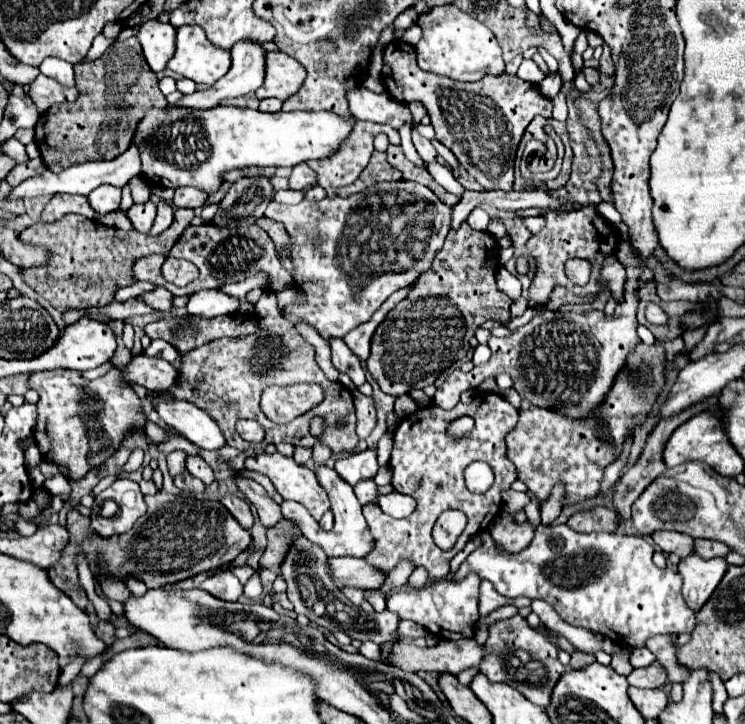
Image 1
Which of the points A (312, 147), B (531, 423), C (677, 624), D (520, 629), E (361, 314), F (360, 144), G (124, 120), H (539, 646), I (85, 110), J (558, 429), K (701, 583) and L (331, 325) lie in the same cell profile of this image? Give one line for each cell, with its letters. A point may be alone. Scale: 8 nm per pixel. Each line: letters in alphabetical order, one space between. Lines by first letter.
A
B J
C
D H
E L
F
G I
K

